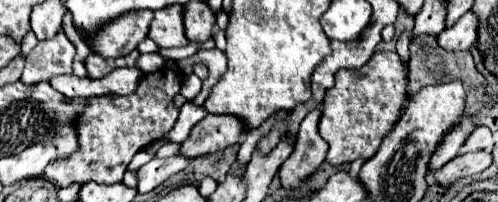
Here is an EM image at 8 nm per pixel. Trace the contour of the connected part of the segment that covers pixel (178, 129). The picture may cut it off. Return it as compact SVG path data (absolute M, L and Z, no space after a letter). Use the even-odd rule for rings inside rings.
M186 101L186 103L181 107L181 113L179 113L177 123L175 127L165 135L169 141L173 143L183 143L191 129L209 113L205 113L205 107L199 107L199 105L193 104L191 101Z

